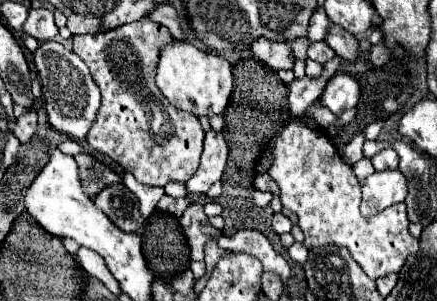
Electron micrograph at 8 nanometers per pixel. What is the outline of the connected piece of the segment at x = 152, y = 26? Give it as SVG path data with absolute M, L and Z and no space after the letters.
M143 17L143 19L139 19L139 21L127 23L127 25L121 25L121 27L117 27L117 29L97 33L97 35L75 35L75 37L73 37L73 53L77 53L77 55L87 63L87 67L89 67L89 71L91 71L91 75L93 75L93 81L97 83L97 87L99 87L99 91L101 91L101 107L99 107L99 111L97 111L97 119L95 119L95 123L91 125L91 129L89 129L89 133L87 133L87 143L89 143L89 147L93 147L95 151L99 151L99 153L111 157L111 159L113 159L115 163L119 163L125 171L129 171L139 183L155 185L155 187L165 187L169 181L181 181L181 183L189 181L189 179L195 175L197 167L199 167L199 155L201 155L201 149L203 149L203 137L205 137L199 119L197 119L195 115L187 113L187 111L183 111L183 113L177 111L177 107L173 107L171 103L167 103L167 99L161 97L157 85L153 83L153 79L155 79L155 65L159 63L161 49L163 49L165 45L173 43L173 41L175 41L175 39L173 39L173 35L169 33L169 29L167 29L165 25L159 25L159 23L151 21L149 17Z

